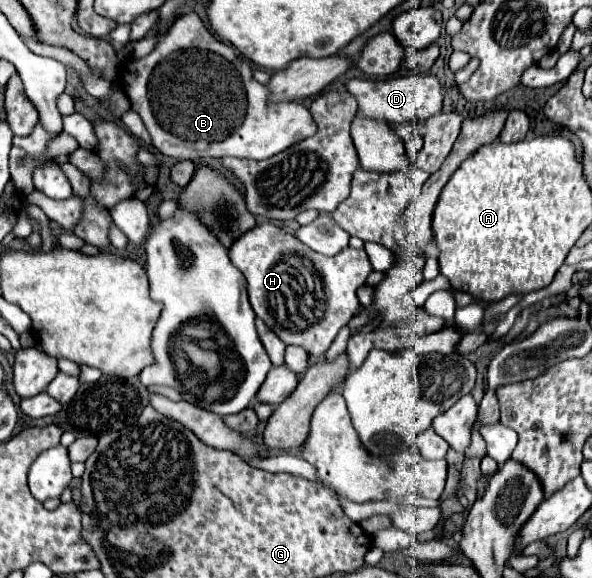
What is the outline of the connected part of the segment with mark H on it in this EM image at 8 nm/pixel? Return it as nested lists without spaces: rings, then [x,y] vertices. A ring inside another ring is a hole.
[[[263,223],[247,231],[229,249],[231,263],[245,275],[249,301],[259,319],[285,343],[299,345],[309,355],[323,355],[335,335],[361,309],[357,289],[373,271],[365,249],[345,247],[333,257],[307,249],[285,229]]]

